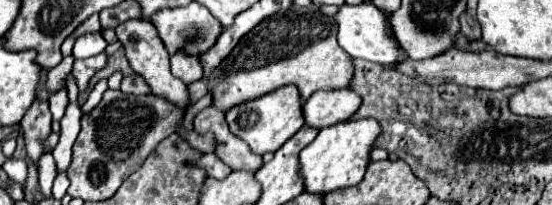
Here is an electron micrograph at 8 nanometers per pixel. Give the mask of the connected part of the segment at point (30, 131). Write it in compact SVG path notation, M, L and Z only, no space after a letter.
M36 96L28 114L20 122L20 126L24 130L28 156L34 162L38 162L38 158L44 154L42 140L50 134L50 120L52 120L52 114L50 114L50 108L48 108L48 100L40 100Z

